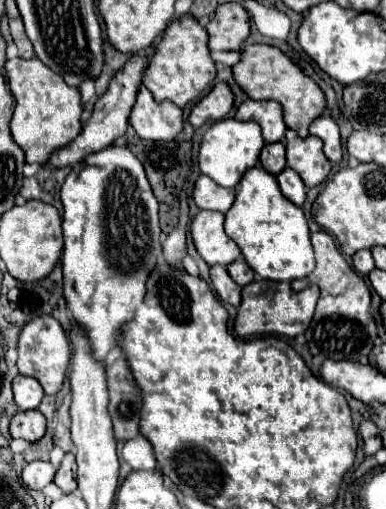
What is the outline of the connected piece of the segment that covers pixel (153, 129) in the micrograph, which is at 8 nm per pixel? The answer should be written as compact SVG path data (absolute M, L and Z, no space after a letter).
M141 85L129 123L143 139L171 141L183 129L183 113L171 101L155 101L151 91Z

